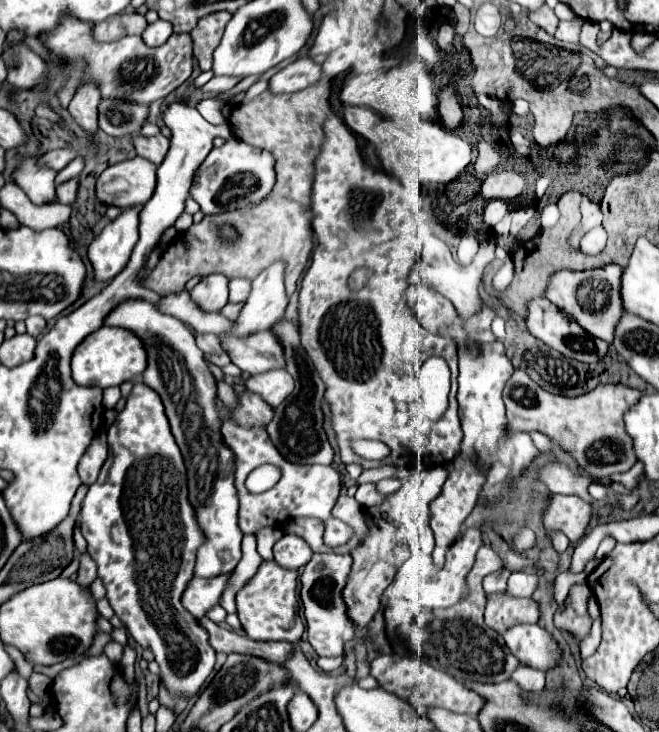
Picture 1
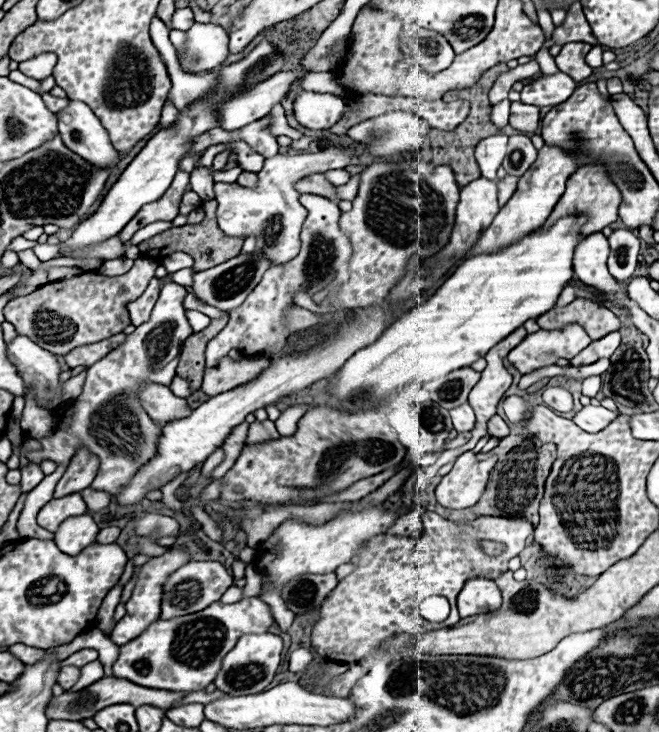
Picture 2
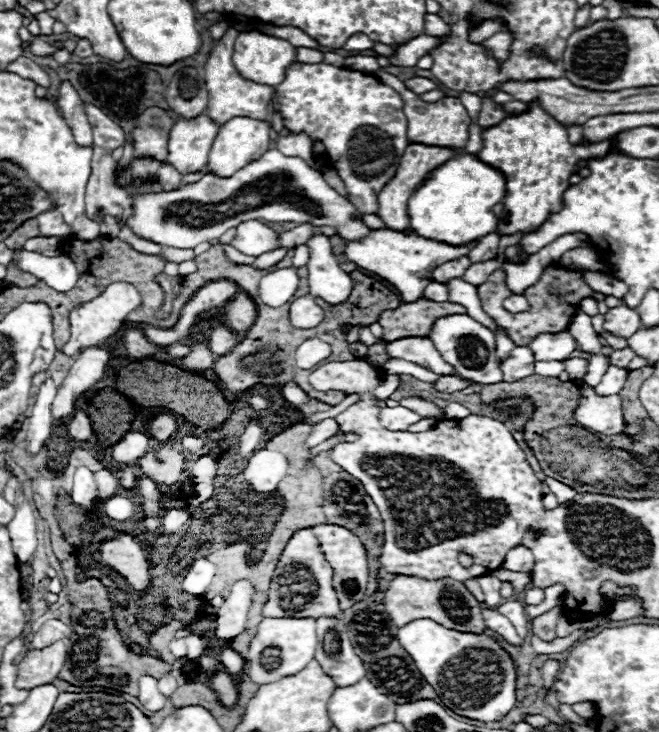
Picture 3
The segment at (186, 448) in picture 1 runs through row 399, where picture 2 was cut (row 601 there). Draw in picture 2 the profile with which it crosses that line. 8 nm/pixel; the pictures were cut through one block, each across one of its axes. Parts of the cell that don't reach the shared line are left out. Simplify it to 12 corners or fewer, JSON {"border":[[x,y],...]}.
{"border":[[190,560],[162,586],[162,620],[208,608],[232,586],[220,562]]}

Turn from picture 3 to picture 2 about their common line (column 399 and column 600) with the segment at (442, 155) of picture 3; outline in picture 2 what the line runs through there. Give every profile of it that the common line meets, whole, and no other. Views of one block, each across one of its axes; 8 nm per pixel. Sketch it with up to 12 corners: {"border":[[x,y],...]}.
{"border":[[598,164],[578,168],[544,228],[586,216],[580,238],[618,218],[618,188]]}

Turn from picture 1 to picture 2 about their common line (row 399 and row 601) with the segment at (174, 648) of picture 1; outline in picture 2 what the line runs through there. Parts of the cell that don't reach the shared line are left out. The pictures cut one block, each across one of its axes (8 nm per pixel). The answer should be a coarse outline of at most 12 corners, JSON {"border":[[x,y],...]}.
{"border":[[174,548],[140,568],[110,638],[134,640],[160,618],[162,580],[190,554]]}

